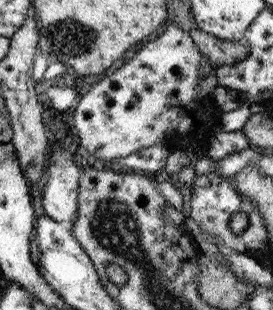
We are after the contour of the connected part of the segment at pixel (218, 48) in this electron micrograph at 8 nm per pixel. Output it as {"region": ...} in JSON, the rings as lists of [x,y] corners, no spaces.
{"region":[[[197,27],[189,31],[189,36],[198,48],[198,52],[206,58],[210,58],[210,65],[216,68],[220,66],[236,64],[242,58],[248,56],[248,45],[244,42],[232,42],[232,40],[220,40]]]}

